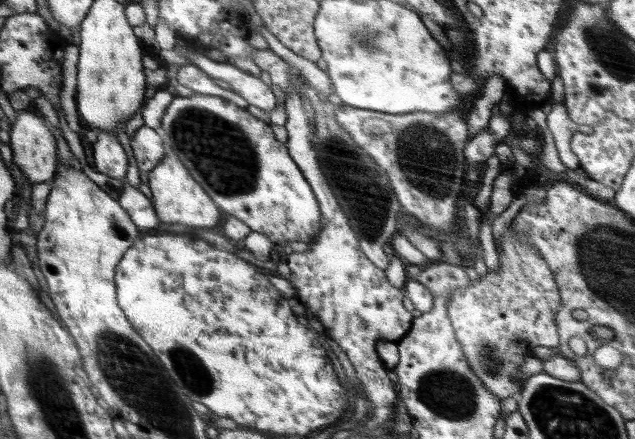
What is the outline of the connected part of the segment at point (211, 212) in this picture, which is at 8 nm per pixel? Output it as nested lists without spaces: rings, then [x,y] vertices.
[[[171,151],[164,155],[148,174],[152,192],[152,204],[160,224],[186,224],[194,228],[209,228],[220,222],[218,205],[202,190],[190,176],[180,159]]]

